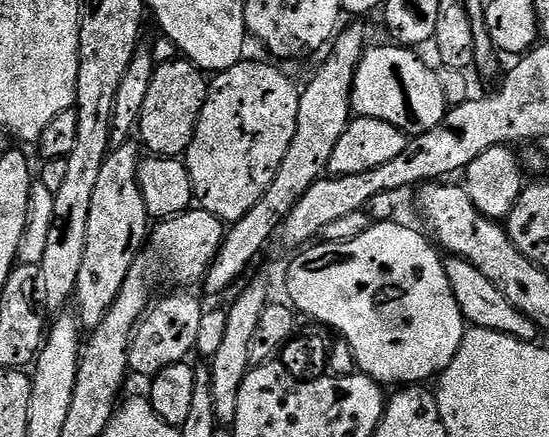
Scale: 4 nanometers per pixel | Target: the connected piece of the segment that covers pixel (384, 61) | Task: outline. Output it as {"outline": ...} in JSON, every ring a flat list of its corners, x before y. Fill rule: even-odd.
{"outline":[[370,46,359,61,353,78,352,114,363,119,387,121,387,125,395,125,410,137,435,129,447,110,445,87,440,77,417,56,420,54,416,50,388,46]]}

